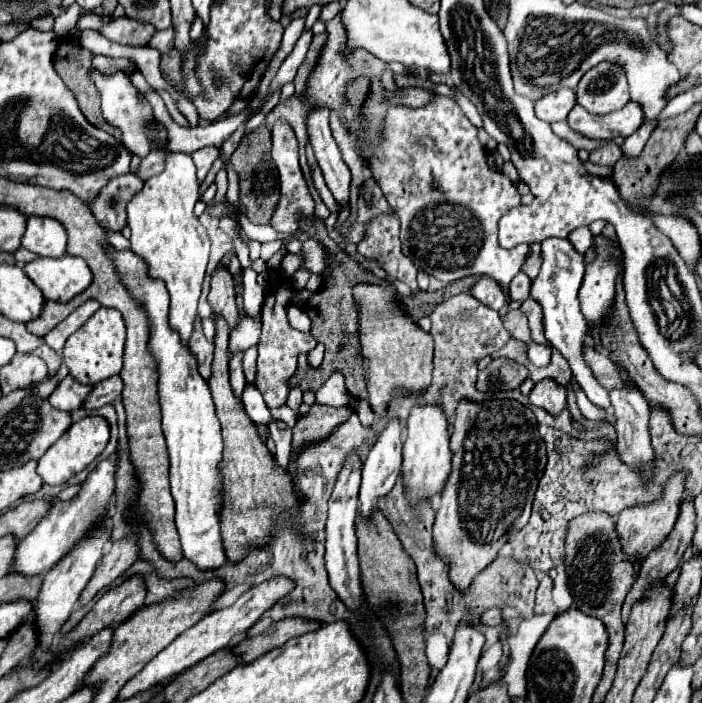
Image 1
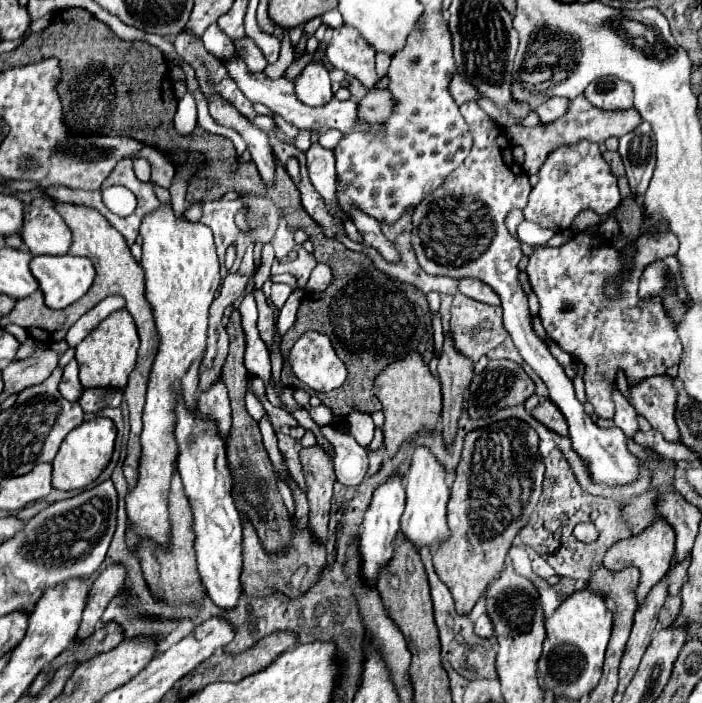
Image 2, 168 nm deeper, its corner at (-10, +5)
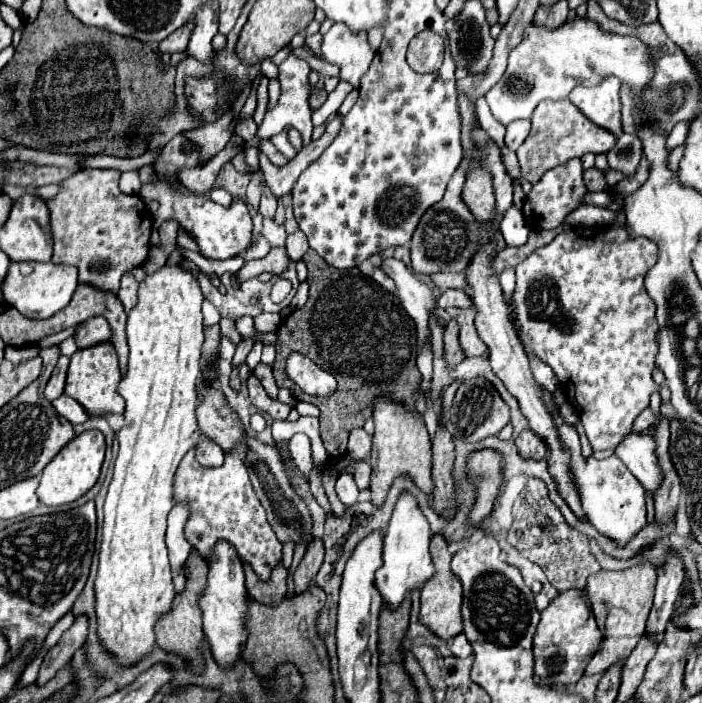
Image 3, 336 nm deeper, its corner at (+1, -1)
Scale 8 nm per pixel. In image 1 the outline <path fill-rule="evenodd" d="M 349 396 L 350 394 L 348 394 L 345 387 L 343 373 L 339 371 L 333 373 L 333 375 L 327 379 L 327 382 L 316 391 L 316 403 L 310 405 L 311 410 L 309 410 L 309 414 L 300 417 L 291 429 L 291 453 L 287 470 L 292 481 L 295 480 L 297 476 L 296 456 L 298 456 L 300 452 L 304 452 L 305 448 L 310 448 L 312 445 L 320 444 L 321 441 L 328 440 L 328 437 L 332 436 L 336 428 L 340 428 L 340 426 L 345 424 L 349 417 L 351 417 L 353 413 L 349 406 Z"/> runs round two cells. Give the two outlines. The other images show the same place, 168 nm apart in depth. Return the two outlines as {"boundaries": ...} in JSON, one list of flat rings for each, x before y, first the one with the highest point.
{"boundaries":[[[336,371,318,391,316,391,316,402,325,405,338,407,348,407,350,394,345,387,343,373]],[[317,402,310,406,309,414,300,417,291,429,291,453,287,470,292,481,297,476,296,456,304,452,305,448,328,440,336,428,345,424,353,414,350,406,335,408]]]}

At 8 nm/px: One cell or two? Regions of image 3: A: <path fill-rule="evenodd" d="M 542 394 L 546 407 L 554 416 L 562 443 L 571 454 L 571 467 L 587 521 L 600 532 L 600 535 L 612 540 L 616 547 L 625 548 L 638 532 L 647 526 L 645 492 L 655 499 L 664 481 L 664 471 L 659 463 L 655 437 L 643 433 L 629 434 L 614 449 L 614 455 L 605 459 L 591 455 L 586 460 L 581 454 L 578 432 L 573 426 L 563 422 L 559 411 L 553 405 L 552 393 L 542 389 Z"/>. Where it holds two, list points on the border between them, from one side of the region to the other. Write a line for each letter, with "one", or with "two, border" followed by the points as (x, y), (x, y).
A: two, border (615, 453), (630, 472), (645, 491)

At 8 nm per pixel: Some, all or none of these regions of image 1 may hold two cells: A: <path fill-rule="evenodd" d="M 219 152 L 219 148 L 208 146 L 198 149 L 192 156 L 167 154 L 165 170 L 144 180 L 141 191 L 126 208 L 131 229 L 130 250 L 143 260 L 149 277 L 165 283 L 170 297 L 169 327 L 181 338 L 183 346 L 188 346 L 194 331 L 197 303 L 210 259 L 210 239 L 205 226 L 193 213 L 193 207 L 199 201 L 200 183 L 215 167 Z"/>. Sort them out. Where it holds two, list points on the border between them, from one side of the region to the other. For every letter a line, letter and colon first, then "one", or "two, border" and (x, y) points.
A: two, border (192, 156), (195, 175), (200, 182)

